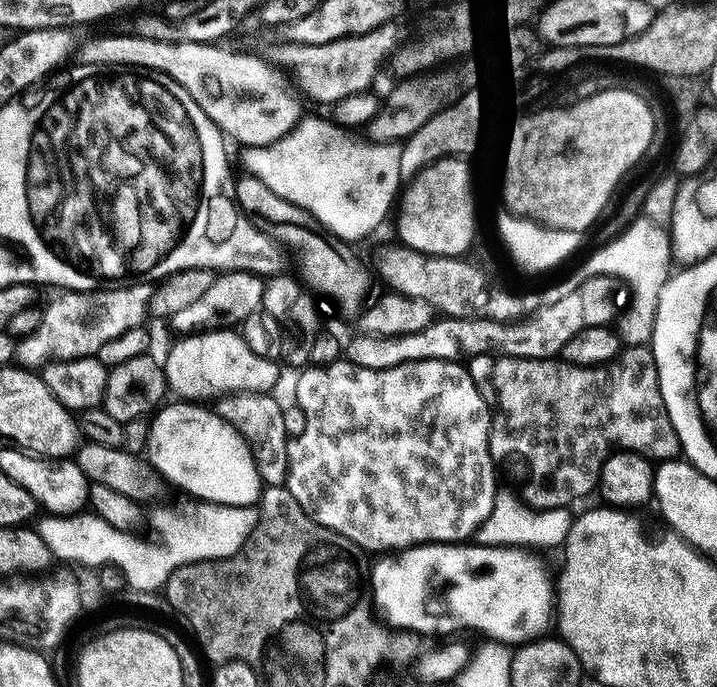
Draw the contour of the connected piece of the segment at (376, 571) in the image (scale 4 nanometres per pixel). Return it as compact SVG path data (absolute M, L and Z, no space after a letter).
M453 542L450 544L418 544L414 548L406 548L400 551L397 551L395 554L384 554L379 557L380 560L377 562L376 565L373 566L372 572L370 568L370 595L372 598L372 603L374 605L375 611L378 613L379 619L383 621L385 625L389 629L392 630L401 630L400 628L409 628L412 632L421 632L424 636L444 636L440 638L448 638L451 637L453 634L460 634L460 631L463 628L477 628L480 632L485 632L486 637L491 638L493 641L499 642L505 646L519 646L529 640L537 639L541 634L547 633L544 632L547 628L550 628L550 621L553 619L554 616L554 584L553 581L550 579L548 580L548 576L544 573L544 564L542 561L539 560L536 556L531 556L533 553L531 551L522 549L522 548L486 548L482 544L478 544L475 542Z

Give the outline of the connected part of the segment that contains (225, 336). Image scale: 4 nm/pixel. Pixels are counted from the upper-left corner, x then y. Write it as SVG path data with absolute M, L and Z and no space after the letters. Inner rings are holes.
M209 330L185 335L168 352L168 360L163 361L164 377L168 379L169 389L177 392L177 397L188 402L203 401L203 396L218 398L233 392L266 392L271 393L272 387L280 380L280 368L275 359L268 359L256 354L246 343L241 333L236 330Z

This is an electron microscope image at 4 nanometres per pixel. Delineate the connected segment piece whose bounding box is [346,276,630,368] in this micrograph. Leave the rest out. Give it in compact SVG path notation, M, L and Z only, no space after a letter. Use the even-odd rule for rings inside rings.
M601 276L594 279L587 286L580 288L571 301L572 313L569 314L566 307L541 308L531 318L525 318L515 322L503 324L497 320L453 320L451 318L436 318L430 326L418 330L418 334L406 334L405 336L374 336L358 334L357 337L346 344L346 358L352 364L370 367L371 364L380 364L384 368L402 366L419 360L455 360L463 361L463 356L484 356L487 352L496 352L497 357L513 356L514 358L534 358L546 360L556 358L563 353L564 347L570 342L577 332L584 328L603 328L611 325L621 315L622 310L630 304L630 292L616 276Z

